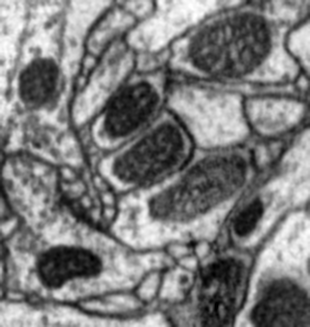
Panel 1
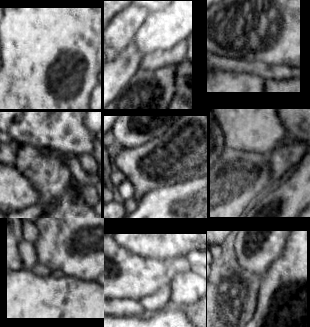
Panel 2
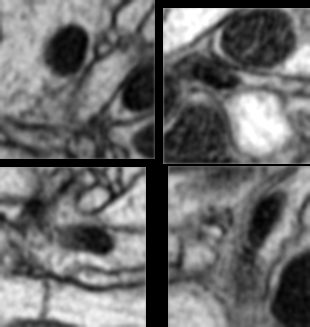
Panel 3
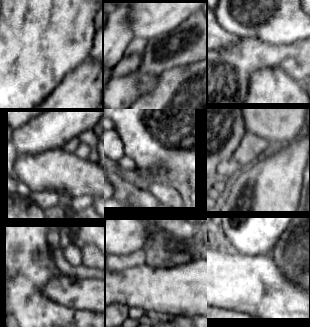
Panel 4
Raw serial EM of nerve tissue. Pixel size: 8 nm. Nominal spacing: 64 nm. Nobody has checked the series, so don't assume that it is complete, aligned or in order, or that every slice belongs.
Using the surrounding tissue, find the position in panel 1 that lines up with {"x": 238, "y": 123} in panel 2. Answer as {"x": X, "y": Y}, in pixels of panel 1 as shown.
{"x": 210, "y": 128}

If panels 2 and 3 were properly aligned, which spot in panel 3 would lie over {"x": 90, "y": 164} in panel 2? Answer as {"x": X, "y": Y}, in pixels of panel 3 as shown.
{"x": 89, "y": 144}

